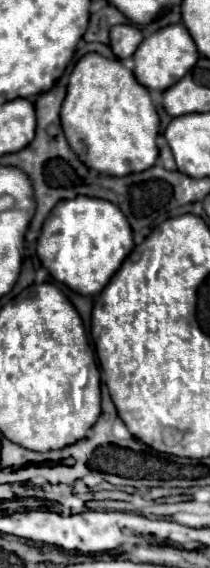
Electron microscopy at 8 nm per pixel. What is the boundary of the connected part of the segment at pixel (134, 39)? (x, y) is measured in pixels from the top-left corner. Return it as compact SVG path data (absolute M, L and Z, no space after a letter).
M114 25L110 29L110 49L118 59L126 59L132 57L136 47L142 41L142 33L140 29L132 27L132 25Z

